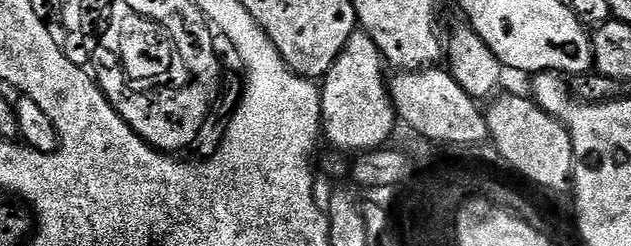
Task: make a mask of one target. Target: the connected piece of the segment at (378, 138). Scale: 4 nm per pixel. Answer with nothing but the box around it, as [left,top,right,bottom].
[320,30,398,154]

